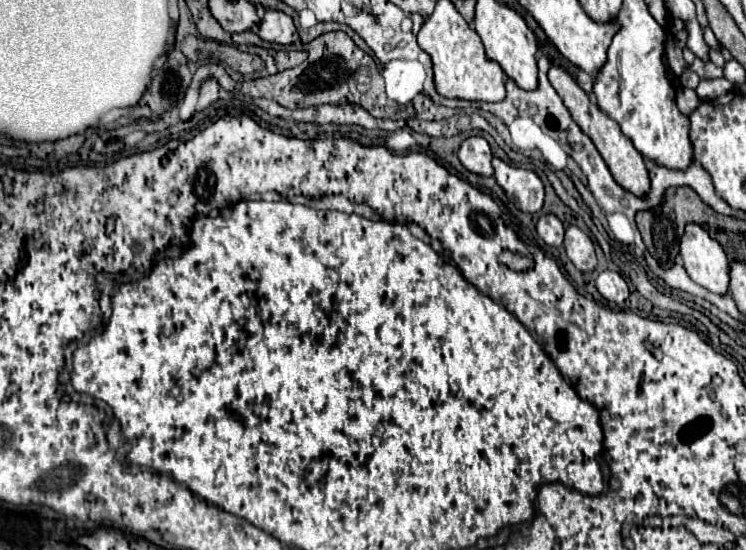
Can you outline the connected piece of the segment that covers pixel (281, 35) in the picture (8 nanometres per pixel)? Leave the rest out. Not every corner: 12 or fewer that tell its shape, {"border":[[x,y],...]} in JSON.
{"border":[[265,10],[259,38],[275,44],[299,40],[291,16]]}

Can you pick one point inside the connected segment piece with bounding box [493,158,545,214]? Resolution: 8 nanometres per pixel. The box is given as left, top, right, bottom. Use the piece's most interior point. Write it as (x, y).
(523, 188)

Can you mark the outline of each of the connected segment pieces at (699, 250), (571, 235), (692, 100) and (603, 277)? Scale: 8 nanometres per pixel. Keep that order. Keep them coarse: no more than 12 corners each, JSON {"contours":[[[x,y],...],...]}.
{"contours":[[[687,224],[681,258],[703,288],[729,292],[729,258],[705,228]],[[577,226],[565,230],[565,252],[577,270],[597,266],[593,242]],[[677,90],[677,106],[683,114],[693,114],[701,104],[695,90]],[[611,270],[597,276],[597,290],[619,306],[629,298],[627,282]]]}

